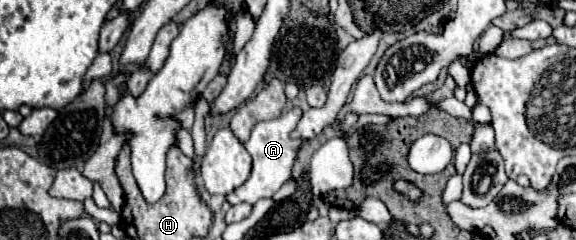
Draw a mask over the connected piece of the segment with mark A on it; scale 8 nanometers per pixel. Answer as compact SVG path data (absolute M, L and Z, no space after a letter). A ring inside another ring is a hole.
M291 108L287 110L285 114L281 114L279 118L275 120L269 120L269 122L259 122L253 130L251 130L251 138L245 142L245 148L249 150L249 154L253 156L253 170L251 170L251 176L249 180L239 186L235 192L231 192L227 196L227 202L229 204L241 204L241 202L249 202L249 204L255 204L257 200L261 198L271 198L289 178L291 178L291 168L293 168L293 162L297 160L299 156L299 150L303 146L303 140L301 138L293 138L293 130L297 128L297 122L301 120L303 116L303 110L301 108Z

